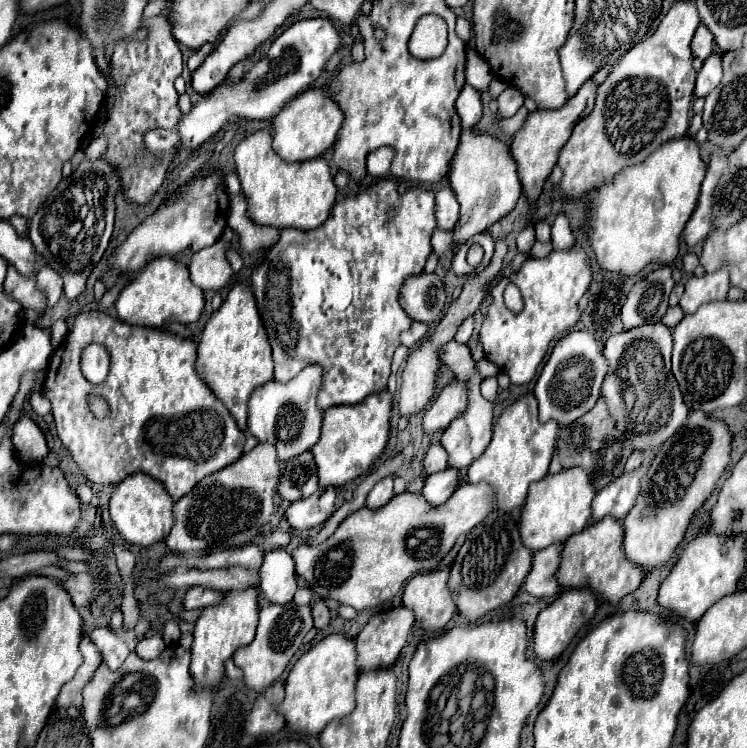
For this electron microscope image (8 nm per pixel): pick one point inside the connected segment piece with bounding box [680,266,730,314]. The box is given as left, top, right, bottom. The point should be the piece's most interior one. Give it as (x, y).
(710, 287)

